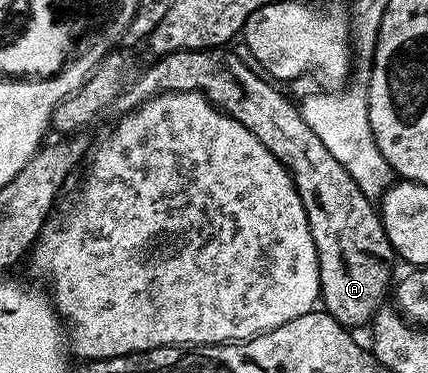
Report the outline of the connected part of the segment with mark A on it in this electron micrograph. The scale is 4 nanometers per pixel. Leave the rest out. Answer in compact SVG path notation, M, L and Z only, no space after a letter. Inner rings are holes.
M220 47L164 53L148 69L141 70L135 82L120 97L119 84L127 77L127 61L119 51L112 51L99 62L85 83L77 87L77 91L57 103L50 128L54 132L56 129L59 135L78 134L90 121L97 120L99 112L115 100L116 107L123 109L119 111L130 111L164 91L203 94L216 109L249 127L249 131L261 139L263 146L286 165L305 207L307 222L311 224L313 243L319 256L322 308L346 329L358 330L358 325L366 321L368 324L379 312L393 285L391 260L396 260L397 254L383 229L380 210L371 206L374 205L372 198L365 196L353 175L349 175L333 155L329 155L329 147L317 139L301 109L299 114L298 107L281 90L274 89L279 87L254 68L251 70L229 50Z

